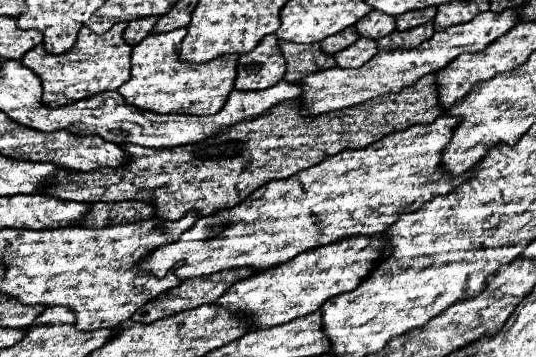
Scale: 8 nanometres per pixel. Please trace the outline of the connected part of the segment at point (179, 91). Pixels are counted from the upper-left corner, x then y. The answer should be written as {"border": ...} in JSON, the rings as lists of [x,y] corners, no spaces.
{"border":[[[185,29],[171,33],[147,35],[131,53],[131,79],[119,87],[119,95],[137,109],[151,113],[185,113],[185,115],[213,115],[217,113],[235,81],[235,67],[239,55],[223,55],[211,63],[189,65],[179,61],[179,43]]]}

